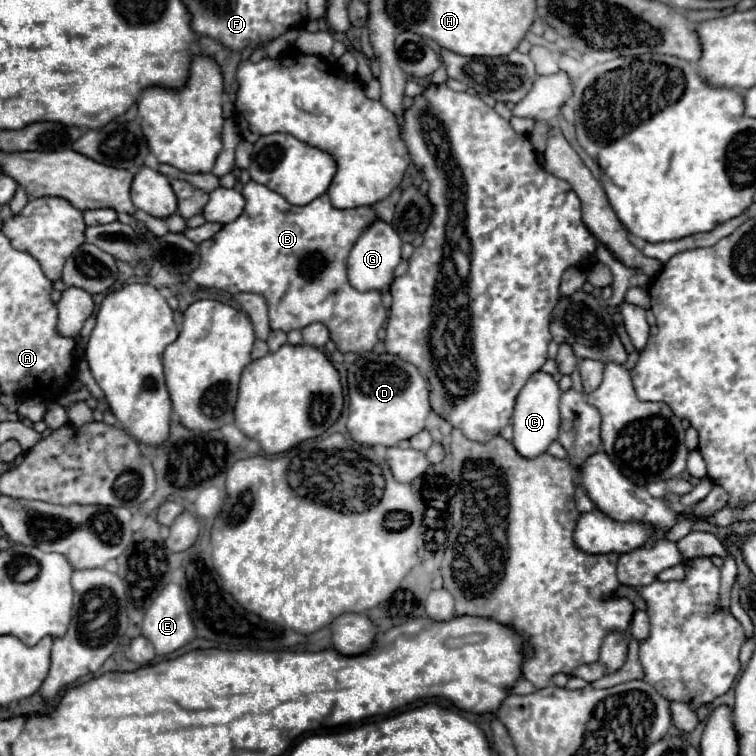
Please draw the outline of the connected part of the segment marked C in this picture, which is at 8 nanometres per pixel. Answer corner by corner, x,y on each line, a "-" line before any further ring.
541,370
535,372
527,380
523,390
519,392
517,402
515,402
515,412
513,412
513,444
515,444
517,452
521,452
521,456
535,458
535,456
543,454
553,440
557,440
557,432
559,432
559,408
557,408
559,396
561,396
559,384
553,380
551,374
541,372

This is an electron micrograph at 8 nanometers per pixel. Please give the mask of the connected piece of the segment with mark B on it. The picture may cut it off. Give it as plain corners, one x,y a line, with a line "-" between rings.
247,182
245,188
243,188
243,196
245,196
245,200
247,200
243,214
241,214
233,224
225,224
213,238
201,242
201,264
199,264
197,270
191,272
191,280
193,280
195,284
199,284
199,286
219,288
219,290
225,290
225,292
231,292
231,294
235,294
235,292
255,292
255,294
265,296
267,306
269,306
269,320
271,320
271,328
273,328
273,330
289,332
289,330
301,330
301,328
305,328
305,326
309,326
309,324
313,324
313,322
323,322
323,324
329,326
331,338
333,338
333,342
337,344
337,348
339,348
341,352
359,352
359,354
365,354
365,352
373,350
373,346
377,344
377,332
381,330
381,326
383,326
383,322
385,322
385,318
387,318
387,310
385,310
383,304
381,304
381,294
379,294
377,290
359,292
359,290
351,288
351,284
349,284
349,280
347,280
347,272
345,272
347,254
349,254
353,242
355,242
357,236
377,218
375,212
373,212
373,208
339,210
339,208
333,208
333,206
331,206
331,200
329,200
327,194
315,198
315,200
313,200
311,204
307,204
307,206
293,206
293,204
289,204
281,194
277,194
277,192
273,192
273,190
269,190
267,186
257,184
257,182

